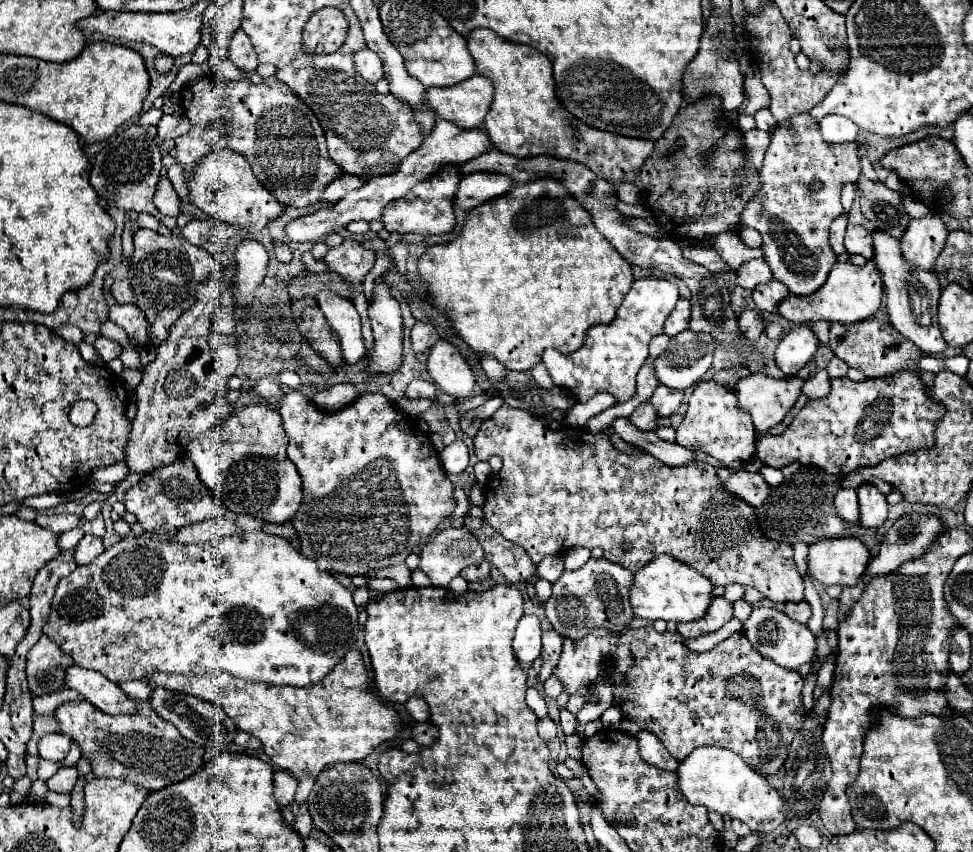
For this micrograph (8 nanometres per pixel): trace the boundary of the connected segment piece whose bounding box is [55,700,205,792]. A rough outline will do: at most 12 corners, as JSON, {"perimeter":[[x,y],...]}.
{"perimeter":[[57,708],[97,778],[155,792],[189,778],[205,750],[157,718]]}

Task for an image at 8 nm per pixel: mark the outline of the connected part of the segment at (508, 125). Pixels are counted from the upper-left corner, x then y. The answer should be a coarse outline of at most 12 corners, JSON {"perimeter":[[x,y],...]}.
{"perimeter":[[491,30],[467,38],[495,98],[483,130],[511,156],[633,182],[653,142],[565,110],[551,60]]}

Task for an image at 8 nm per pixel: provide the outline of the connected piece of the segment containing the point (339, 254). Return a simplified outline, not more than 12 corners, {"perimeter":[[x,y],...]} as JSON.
{"perimeter":[[345,238],[325,256],[327,266],[355,286],[353,304],[361,316],[367,350],[373,332],[361,282],[375,254]]}

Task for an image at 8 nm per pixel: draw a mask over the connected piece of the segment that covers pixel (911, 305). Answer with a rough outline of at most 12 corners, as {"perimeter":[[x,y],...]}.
{"perimeter":[[873,232],[889,322],[923,350],[945,352],[937,274],[905,262],[899,240]]}

